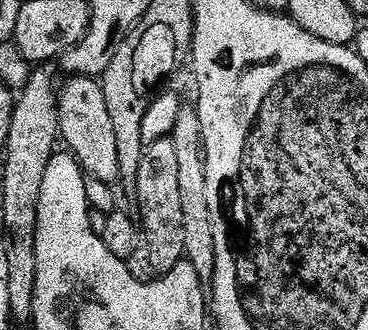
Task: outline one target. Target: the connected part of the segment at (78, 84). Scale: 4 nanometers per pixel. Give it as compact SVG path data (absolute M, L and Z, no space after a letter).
M71 78L66 81L68 84L62 85L59 92L59 134L62 143L66 145L72 156L79 161L79 165L83 167L84 173L92 181L99 181L103 184L114 185L119 180L119 163L117 162L117 134L113 130L113 118L109 118L109 106L105 106L105 94L103 93L103 85L98 79L95 78Z

